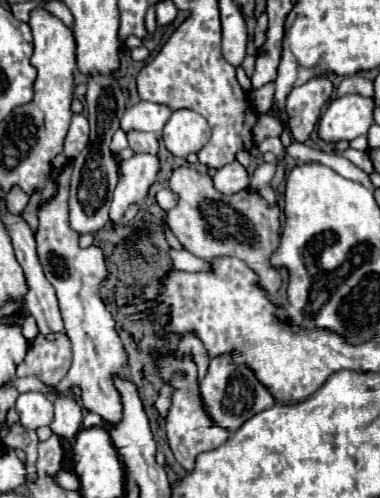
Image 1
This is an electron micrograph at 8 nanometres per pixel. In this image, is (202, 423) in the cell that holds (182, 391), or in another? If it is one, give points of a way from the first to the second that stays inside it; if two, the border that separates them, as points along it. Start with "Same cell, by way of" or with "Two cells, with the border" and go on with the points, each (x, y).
Same cell, by way of (195, 405)

